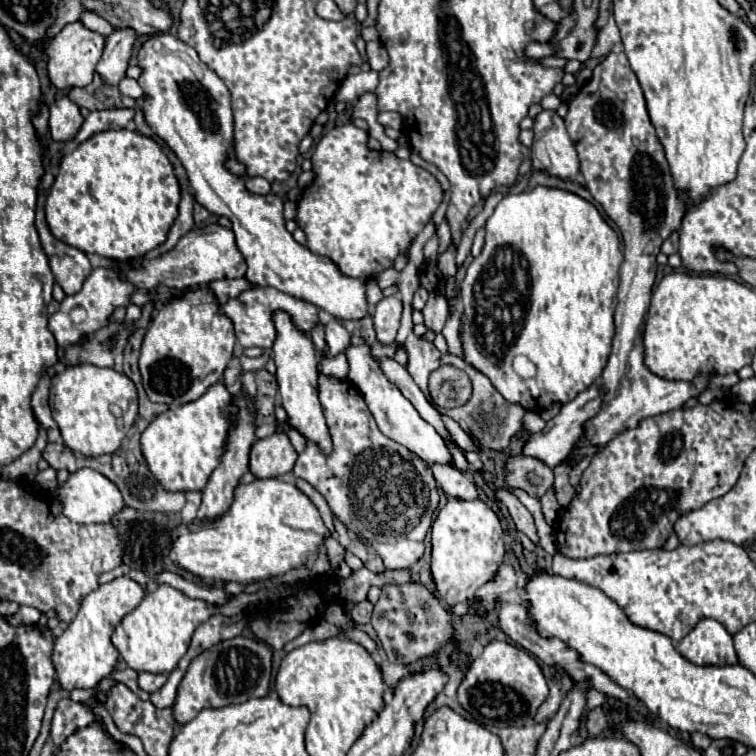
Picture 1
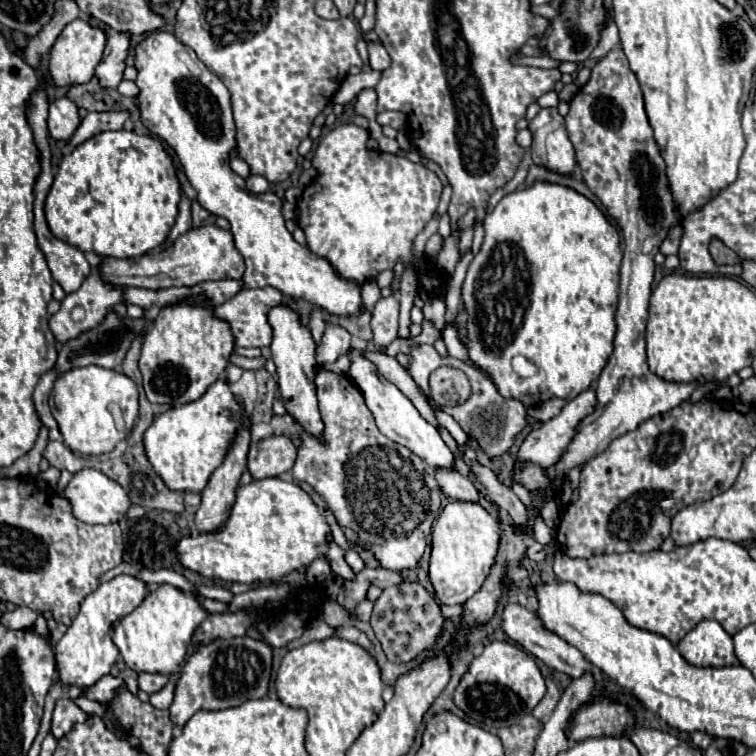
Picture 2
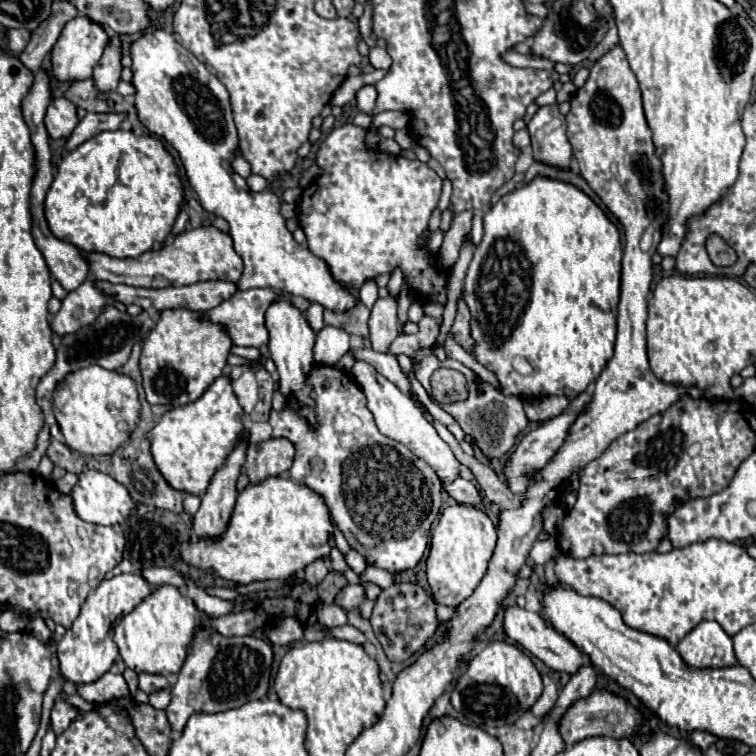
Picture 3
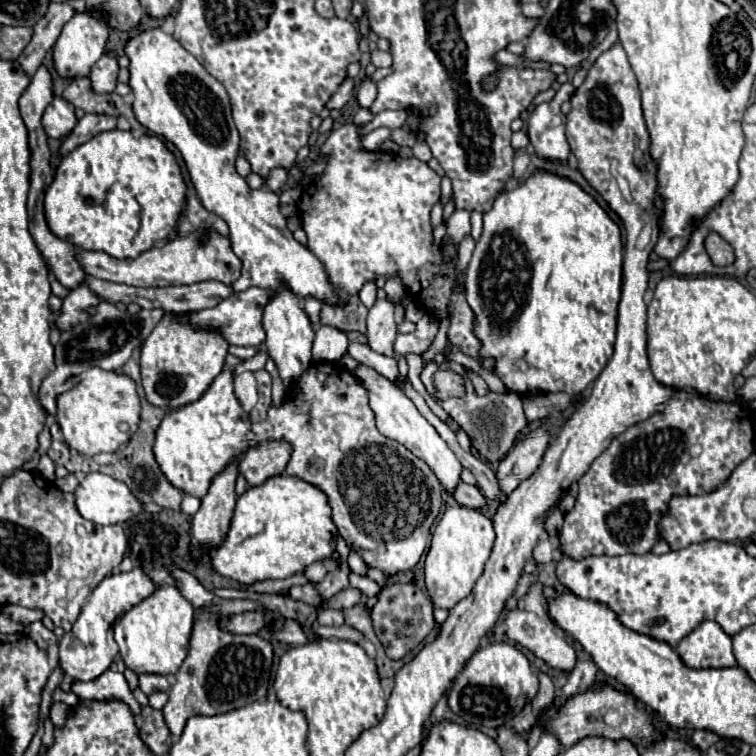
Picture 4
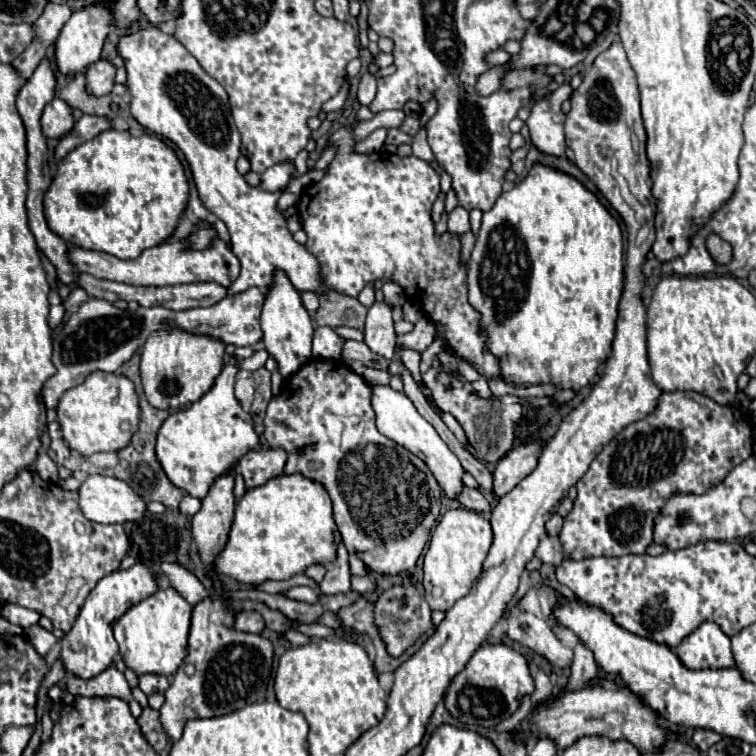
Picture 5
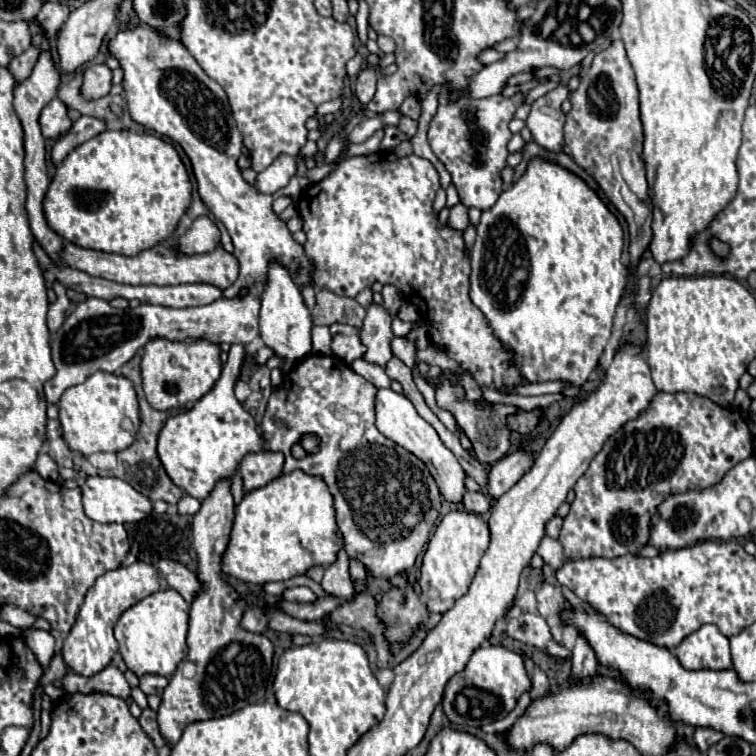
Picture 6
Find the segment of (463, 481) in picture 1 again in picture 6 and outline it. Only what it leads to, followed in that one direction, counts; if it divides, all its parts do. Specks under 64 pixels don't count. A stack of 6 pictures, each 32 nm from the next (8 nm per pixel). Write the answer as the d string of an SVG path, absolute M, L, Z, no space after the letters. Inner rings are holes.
M466 492L464 494L464 508L472 514L486 514L490 510L490 502L480 492Z

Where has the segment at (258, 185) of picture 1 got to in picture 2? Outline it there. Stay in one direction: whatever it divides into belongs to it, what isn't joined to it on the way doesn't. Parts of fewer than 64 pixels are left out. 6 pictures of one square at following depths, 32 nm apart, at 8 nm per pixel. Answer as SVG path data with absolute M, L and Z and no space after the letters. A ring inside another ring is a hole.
M248 176L246 178L246 186L252 190L252 192L266 192L270 186L268 182L262 178L262 176Z

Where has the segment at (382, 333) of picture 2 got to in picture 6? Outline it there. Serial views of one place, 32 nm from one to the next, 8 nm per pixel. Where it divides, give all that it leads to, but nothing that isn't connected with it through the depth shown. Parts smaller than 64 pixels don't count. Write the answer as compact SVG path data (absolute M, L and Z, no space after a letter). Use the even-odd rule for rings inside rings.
M372 304L368 308L368 314L360 328L360 342L366 346L366 354L362 356L362 360L384 368L386 362L392 358L390 322L392 322L392 318L384 310L384 306Z

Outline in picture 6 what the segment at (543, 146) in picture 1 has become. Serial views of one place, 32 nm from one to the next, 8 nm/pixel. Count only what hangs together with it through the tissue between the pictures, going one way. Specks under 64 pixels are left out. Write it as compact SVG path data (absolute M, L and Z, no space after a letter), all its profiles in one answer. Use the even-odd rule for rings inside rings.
M566 86L550 90L548 94L532 102L530 116L526 120L526 126L532 132L532 140L550 152L560 152L564 146L564 134L562 134L564 112L560 110L558 114L558 108L566 98L568 98Z

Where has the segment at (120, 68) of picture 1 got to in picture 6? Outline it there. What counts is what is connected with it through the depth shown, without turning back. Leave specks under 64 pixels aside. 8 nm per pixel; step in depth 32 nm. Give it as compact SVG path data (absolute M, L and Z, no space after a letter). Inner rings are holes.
M98 64L94 68L86 68L84 70L84 82L80 86L80 94L84 94L86 100L102 98L112 88L110 80L112 80L112 72L104 64Z

